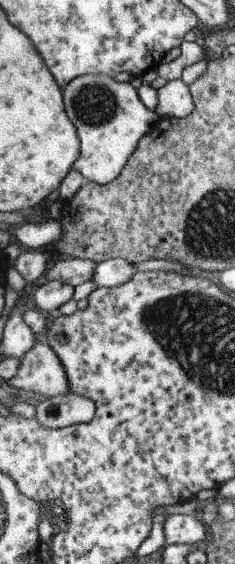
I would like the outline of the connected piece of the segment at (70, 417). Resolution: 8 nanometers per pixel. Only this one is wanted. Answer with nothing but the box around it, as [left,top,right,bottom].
[33,391,95,429]

